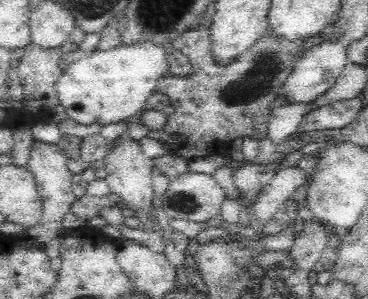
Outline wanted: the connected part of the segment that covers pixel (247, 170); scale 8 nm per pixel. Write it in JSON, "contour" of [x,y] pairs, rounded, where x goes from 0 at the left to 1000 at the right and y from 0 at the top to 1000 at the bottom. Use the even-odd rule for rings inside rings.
{"contour":[[[761,525],[745,545],[671,548],[633,572],[630,599],[649,645],[658,645],[682,679],[696,672],[701,645],[739,599],[750,565],[766,552],[766,532],[772,525]]]}

